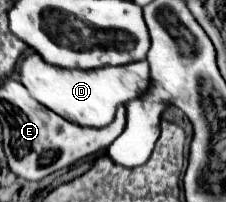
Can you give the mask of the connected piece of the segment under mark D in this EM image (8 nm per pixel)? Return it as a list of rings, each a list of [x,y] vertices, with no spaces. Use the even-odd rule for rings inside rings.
[[[28,54],[20,68],[20,82],[28,88],[28,92],[46,108],[58,112],[64,120],[70,120],[78,126],[94,126],[102,128],[114,120],[114,112],[126,100],[140,96],[150,84],[150,67],[146,60],[138,60],[134,64],[122,66],[104,66],[94,70],[80,68],[62,68],[56,64],[48,64],[40,54]]]

